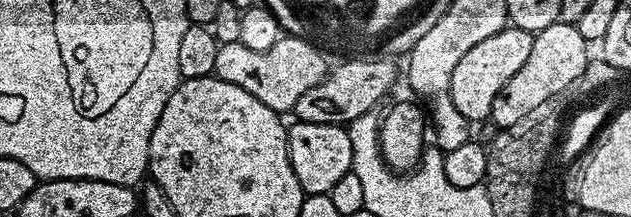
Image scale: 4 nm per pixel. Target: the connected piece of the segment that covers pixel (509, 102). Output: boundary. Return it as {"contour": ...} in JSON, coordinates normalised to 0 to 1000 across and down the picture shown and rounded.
{"contour":[[[886,101],[868,120],[868,138],[856,138],[848,161],[843,230],[837,244],[830,304],[824,304],[824,323],[818,323],[818,341],[805,359],[799,415],[786,433],[786,470],[780,470],[775,548],[784,553],[791,594],[818,581],[818,562],[830,544],[837,507],[849,507],[856,470],[868,470],[875,433],[887,433],[887,415],[906,396],[913,359],[929,350],[929,290],[935,276],[935,240],[929,221],[933,221],[932,189],[919,175],[919,138],[913,111]]]}

